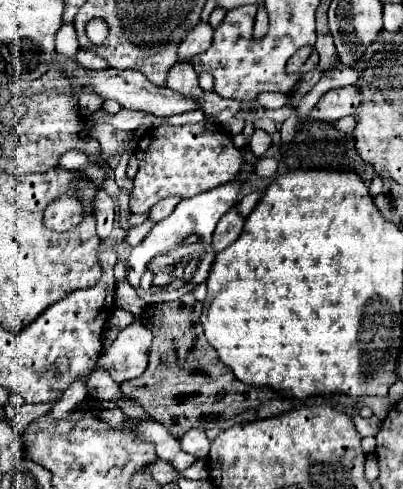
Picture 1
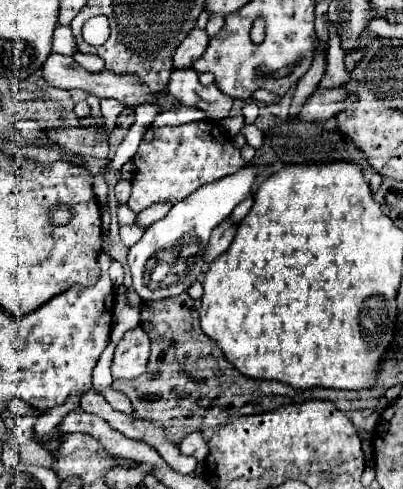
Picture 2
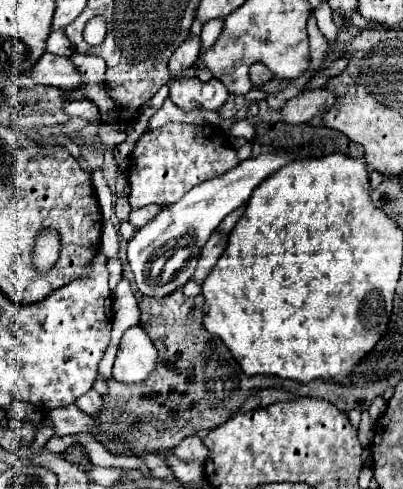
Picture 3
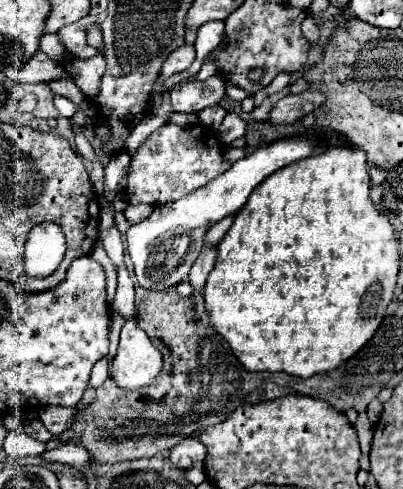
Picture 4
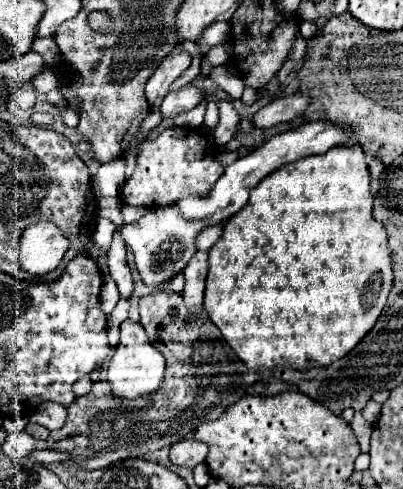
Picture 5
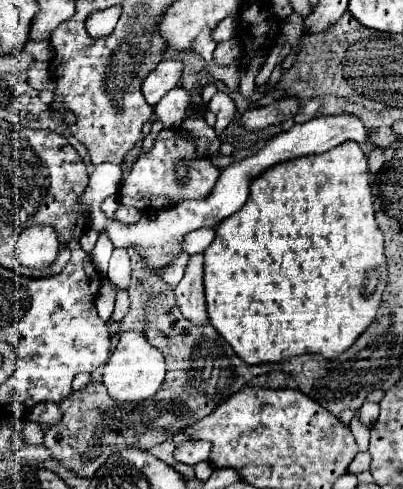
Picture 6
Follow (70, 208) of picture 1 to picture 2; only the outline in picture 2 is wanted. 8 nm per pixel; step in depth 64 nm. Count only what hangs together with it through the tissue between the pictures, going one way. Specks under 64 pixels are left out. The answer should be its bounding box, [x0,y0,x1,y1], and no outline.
[50,206,72,226]

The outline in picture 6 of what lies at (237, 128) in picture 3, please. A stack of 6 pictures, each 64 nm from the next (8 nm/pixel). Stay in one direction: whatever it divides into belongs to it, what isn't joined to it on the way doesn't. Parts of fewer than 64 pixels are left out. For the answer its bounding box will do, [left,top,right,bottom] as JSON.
[208,92,236,134]

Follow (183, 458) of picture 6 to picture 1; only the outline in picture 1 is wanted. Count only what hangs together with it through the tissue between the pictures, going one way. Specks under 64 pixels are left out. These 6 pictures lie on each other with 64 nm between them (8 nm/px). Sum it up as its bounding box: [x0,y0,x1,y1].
[180,428,210,458]

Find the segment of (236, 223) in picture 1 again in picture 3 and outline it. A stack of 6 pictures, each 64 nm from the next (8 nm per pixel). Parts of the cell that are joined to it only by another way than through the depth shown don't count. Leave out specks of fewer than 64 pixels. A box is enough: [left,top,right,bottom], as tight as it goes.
[194,232,228,284]

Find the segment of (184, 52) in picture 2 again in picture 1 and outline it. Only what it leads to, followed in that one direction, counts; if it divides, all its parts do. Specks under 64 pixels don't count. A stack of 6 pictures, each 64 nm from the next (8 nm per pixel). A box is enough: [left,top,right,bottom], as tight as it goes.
[178,22,214,60]

